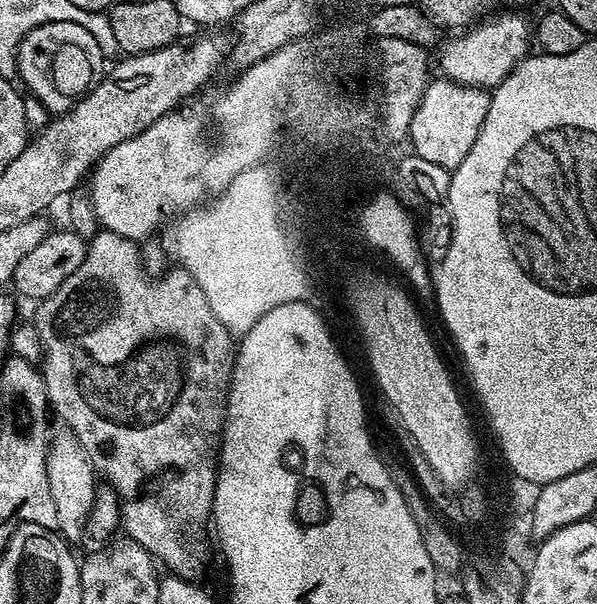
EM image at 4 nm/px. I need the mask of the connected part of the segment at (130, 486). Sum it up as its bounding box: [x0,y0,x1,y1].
[34,229,234,580]

